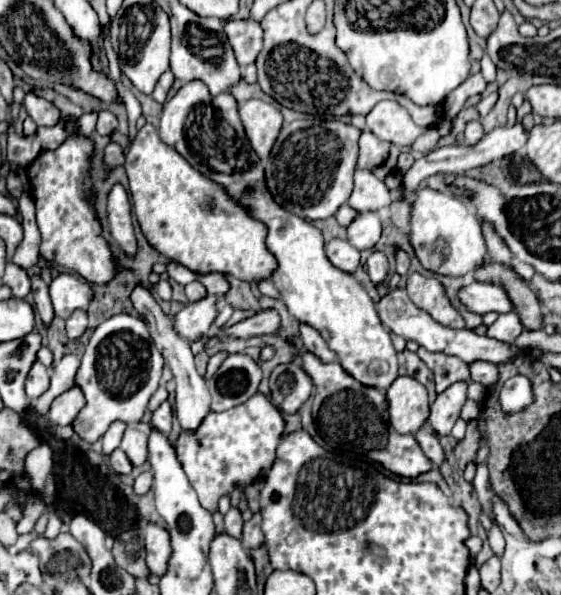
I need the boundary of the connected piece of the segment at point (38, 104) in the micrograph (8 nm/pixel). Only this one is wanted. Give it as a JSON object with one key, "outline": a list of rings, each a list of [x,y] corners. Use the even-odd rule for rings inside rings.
{"outline":[[[28,93],[28,95],[26,95],[24,107],[26,107],[28,115],[36,121],[36,125],[54,127],[54,125],[58,125],[60,119],[62,119],[62,117],[60,117],[60,109],[58,109],[54,103],[50,103],[50,101],[46,101],[46,99],[34,95],[34,93]]]}

